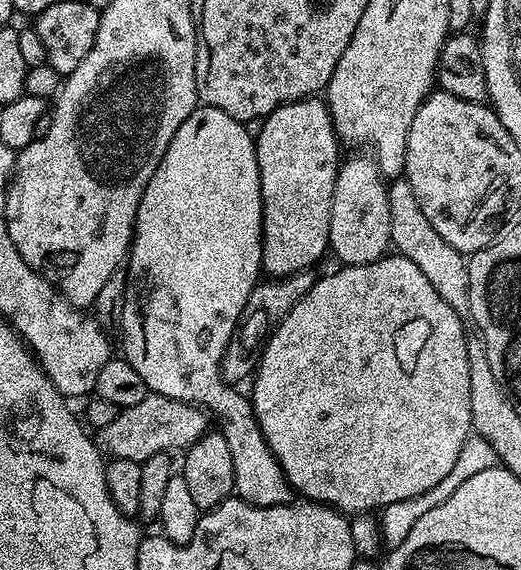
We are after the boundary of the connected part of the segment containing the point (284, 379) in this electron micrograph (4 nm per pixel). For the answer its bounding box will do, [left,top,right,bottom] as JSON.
[252,252,473,516]

